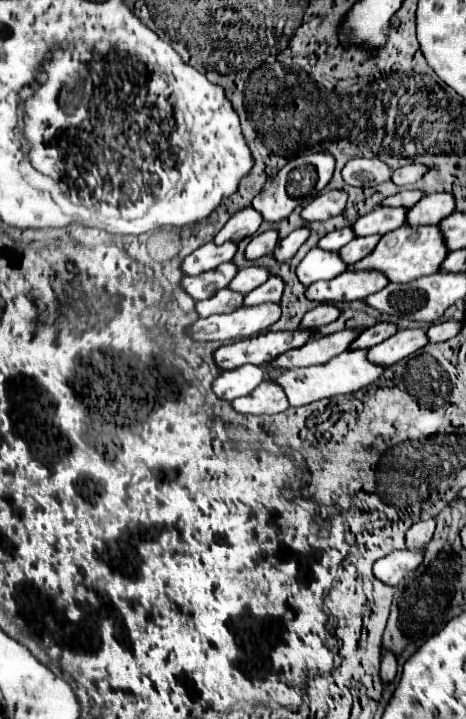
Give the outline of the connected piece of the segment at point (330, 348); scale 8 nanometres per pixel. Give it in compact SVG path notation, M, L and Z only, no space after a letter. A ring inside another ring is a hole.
M355 327L355 329L337 331L331 335L313 337L303 347L279 355L271 365L291 369L291 367L309 367L309 365L327 363L327 361L331 361L331 357L339 355L341 351L347 351L351 341L355 337L359 337L359 333L361 333L361 329Z

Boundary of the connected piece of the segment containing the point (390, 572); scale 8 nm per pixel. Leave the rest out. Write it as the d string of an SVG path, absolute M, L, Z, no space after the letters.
M397 549L375 561L373 573L387 585L397 585L409 573L413 573L423 561L425 549Z

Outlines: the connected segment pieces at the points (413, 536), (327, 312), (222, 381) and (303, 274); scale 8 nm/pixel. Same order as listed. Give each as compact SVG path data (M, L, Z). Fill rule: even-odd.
M435 519L411 525L411 529L407 531L407 547L423 547L433 537L433 531L435 531Z
M321 303L321 305L317 305L315 309L311 309L305 317L303 317L303 321L301 321L301 329L313 329L313 327L323 327L323 325L327 325L327 323L333 323L335 319L339 319L339 315L341 315L343 311L339 309L339 307L335 307L335 305L329 305L329 303Z
M243 365L241 369L231 369L227 373L219 373L215 379L213 391L217 397L233 401L235 397L243 397L251 393L261 381L265 379L265 373L257 365Z
M315 247L305 255L301 265L297 267L297 277L303 285L309 287L319 279L333 279L347 267L349 265L343 259L339 259L339 253L327 253L325 249Z

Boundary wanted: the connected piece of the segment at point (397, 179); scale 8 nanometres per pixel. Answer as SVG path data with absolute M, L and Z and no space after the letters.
M411 163L411 165L405 165L405 167L399 167L393 171L393 183L395 185L411 185L411 183L417 183L419 179L423 179L425 173L429 173L429 165L423 165L423 163Z

